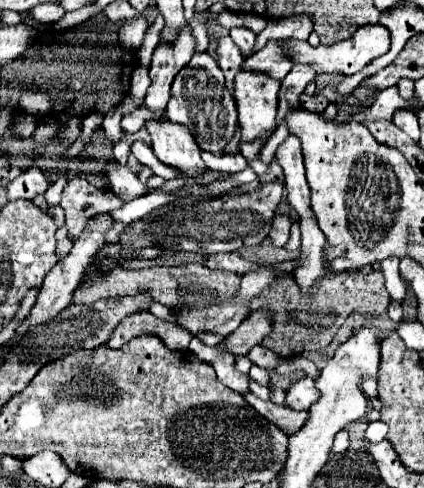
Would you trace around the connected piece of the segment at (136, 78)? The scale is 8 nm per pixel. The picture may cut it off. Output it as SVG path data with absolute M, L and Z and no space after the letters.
M140 64L134 67L129 94L131 94L131 98L135 100L135 104L143 102L143 98L145 98L145 92L147 92L147 88L149 88L149 84L151 84L151 78L148 75L148 67L141 66Z

